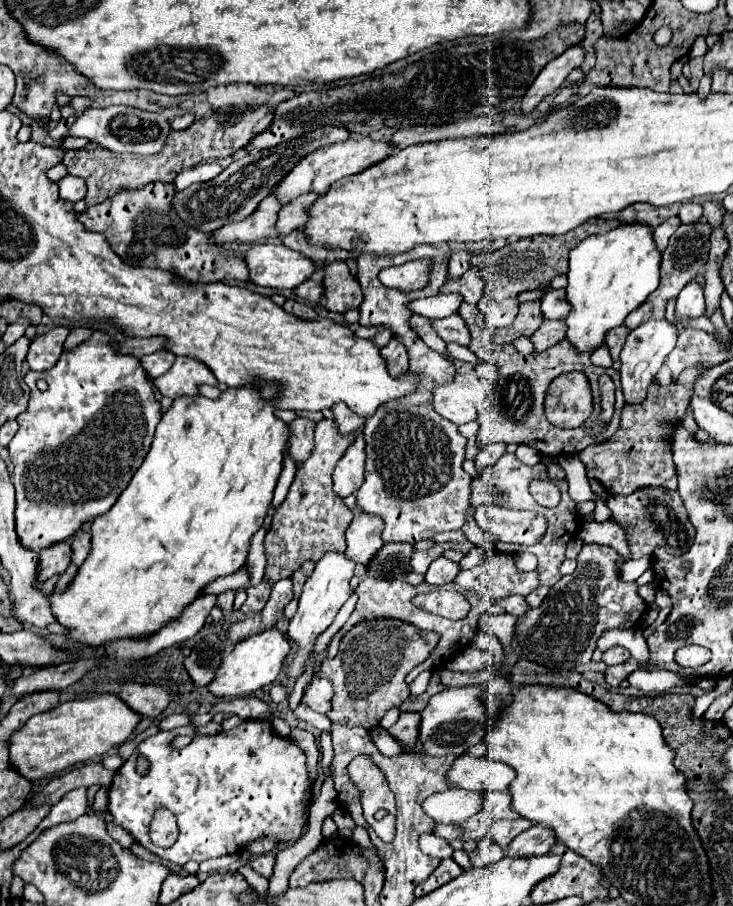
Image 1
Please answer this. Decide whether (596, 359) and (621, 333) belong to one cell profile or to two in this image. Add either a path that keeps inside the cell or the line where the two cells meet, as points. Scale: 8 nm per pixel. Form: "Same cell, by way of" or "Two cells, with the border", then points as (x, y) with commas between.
Two cells, with the border (606, 345), (608, 346), (609, 354), (611, 355), (611, 358), (614, 361)

